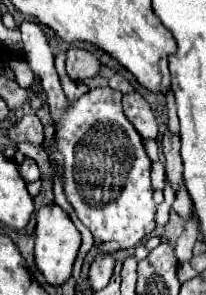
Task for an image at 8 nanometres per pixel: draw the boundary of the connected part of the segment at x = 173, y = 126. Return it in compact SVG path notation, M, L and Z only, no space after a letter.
M169 91L166 95L167 108L168 108L168 130L173 134L180 134L179 119L177 116L177 108L175 103L174 93Z

